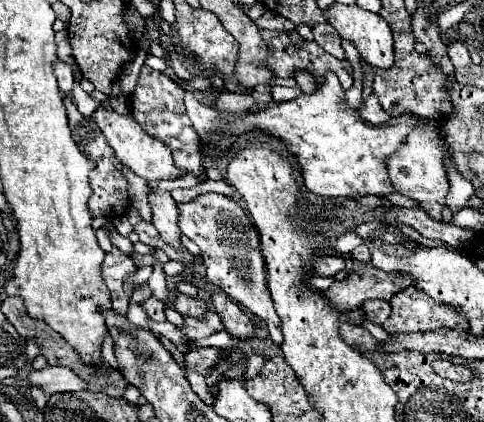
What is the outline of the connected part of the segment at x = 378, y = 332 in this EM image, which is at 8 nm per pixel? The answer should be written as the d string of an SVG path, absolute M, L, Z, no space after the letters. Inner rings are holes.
M365 320L362 323L362 326L366 328L372 336L374 336L377 340L380 341L388 341L390 340L390 335L387 333L382 326L376 325L375 323Z

